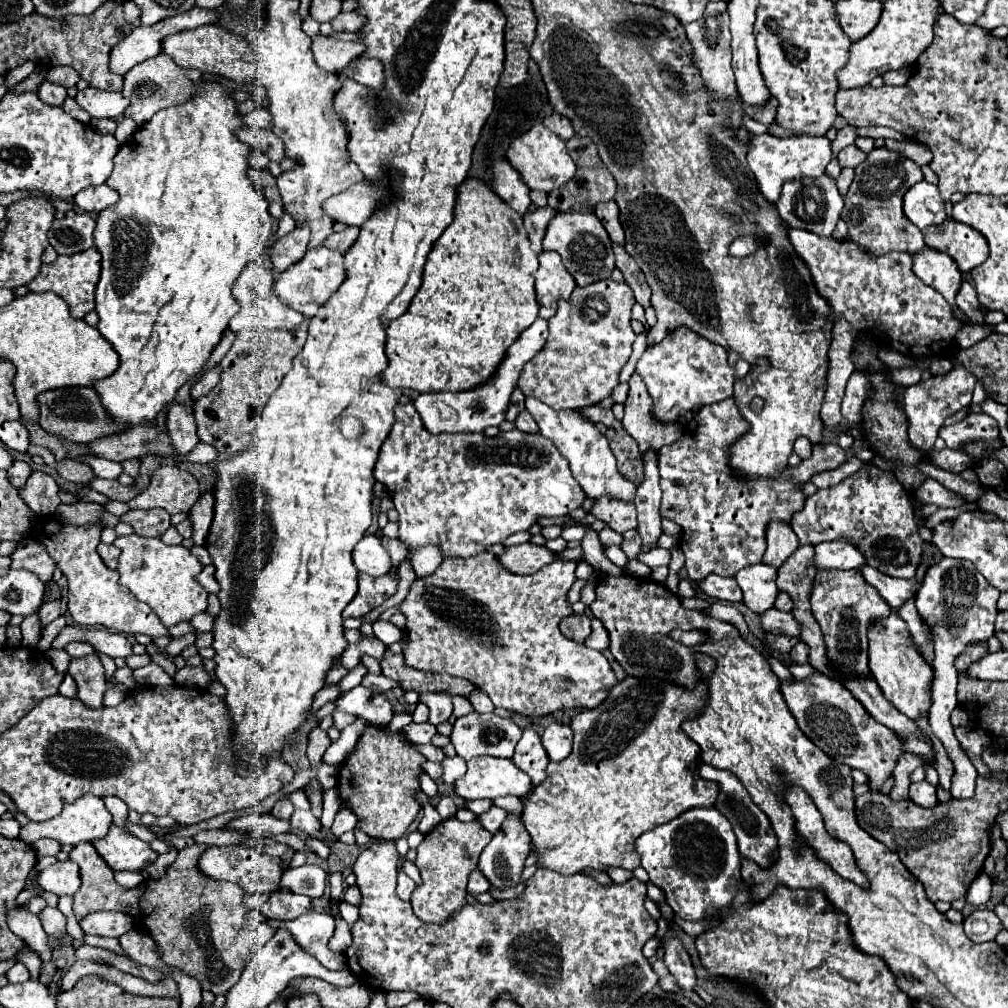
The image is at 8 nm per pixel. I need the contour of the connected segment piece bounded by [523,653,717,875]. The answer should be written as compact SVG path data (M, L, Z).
M695 653L695 663L701 675L695 689L683 689L677 683L657 681L653 677L625 677L611 687L607 699L603 699L597 709L583 709L573 715L573 753L559 763L547 765L547 779L529 793L523 811L523 821L531 833L533 847L539 851L537 863L541 867L561 875L573 875L585 867L601 871L607 867L635 869L639 867L639 857L633 853L633 841L639 835L679 817L687 809L713 807L717 801L717 783L709 783L697 775L701 749L681 729L683 721L703 713L709 701L707 679L717 667L711 655L701 653Z

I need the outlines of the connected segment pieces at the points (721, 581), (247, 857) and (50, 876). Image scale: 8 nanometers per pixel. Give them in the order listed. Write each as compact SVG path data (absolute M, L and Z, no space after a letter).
M707 575L699 585L697 585L707 597L719 599L719 601L741 601L741 589L737 587L737 581L733 577L719 577L719 575Z
M247 845L209 847L197 859L197 869L205 877L211 877L211 879L217 879L217 881L233 881L233 883L237 883L247 895L273 893L279 887L279 881L281 881L281 875L283 875L277 857L271 859L271 855L261 853L261 851L257 851L253 847L247 847Z
M73 861L55 863L43 871L37 873L37 881L45 891L51 891L55 895L75 895L75 891L81 885L79 879L79 867Z

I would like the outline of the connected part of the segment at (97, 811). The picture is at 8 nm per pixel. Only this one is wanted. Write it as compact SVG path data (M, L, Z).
M83 795L75 803L65 805L61 815L57 815L53 819L47 819L47 821L39 821L39 823L31 821L29 825L21 827L19 838L29 845L33 845L41 837L51 837L59 843L77 845L77 843L83 843L83 841L95 841L95 839L105 837L109 827L111 827L111 813L105 809L103 799L95 797L95 795Z

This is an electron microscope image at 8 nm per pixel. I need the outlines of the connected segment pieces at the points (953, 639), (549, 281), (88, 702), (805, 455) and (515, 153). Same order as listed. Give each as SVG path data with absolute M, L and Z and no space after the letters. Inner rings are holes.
M943 557L939 563L931 565L921 589L917 591L917 611L921 619L925 619L931 627L935 637L935 679L933 679L933 707L929 711L929 725L933 729L933 735L943 743L949 759L955 763L955 775L951 779L951 795L955 799L969 799L975 791L975 779L977 771L971 763L971 759L963 753L959 747L959 741L955 739L955 729L949 723L951 711L957 707L957 671L953 667L955 657L963 651L967 643L987 641L993 635L993 623L997 615L997 599L999 591L983 579L983 575L973 567L973 563L963 559L949 559Z
M555 251L539 253L539 269L535 271L535 291L537 299L543 295L551 295L554 304L550 308L540 306L539 317L548 320L556 313L559 299L567 300L575 289L575 279L561 263L561 257Z
M97 653L79 657L79 659L71 659L69 675L75 679L77 699L85 707L91 707L91 709L103 707L103 695L105 695L107 683L105 683L105 669Z
M799 437L799 439L795 441L795 453L797 453L801 459L809 459L811 449L813 449L813 443L811 443L807 437Z
M535 125L527 133L519 135L511 143L511 149L507 149L507 159L521 173L521 177L525 179L525 183L531 189L539 189L545 193L561 187L569 179L573 179L573 175L577 171L577 165L565 151L565 141L561 137L553 135L553 131L549 131L545 125Z

